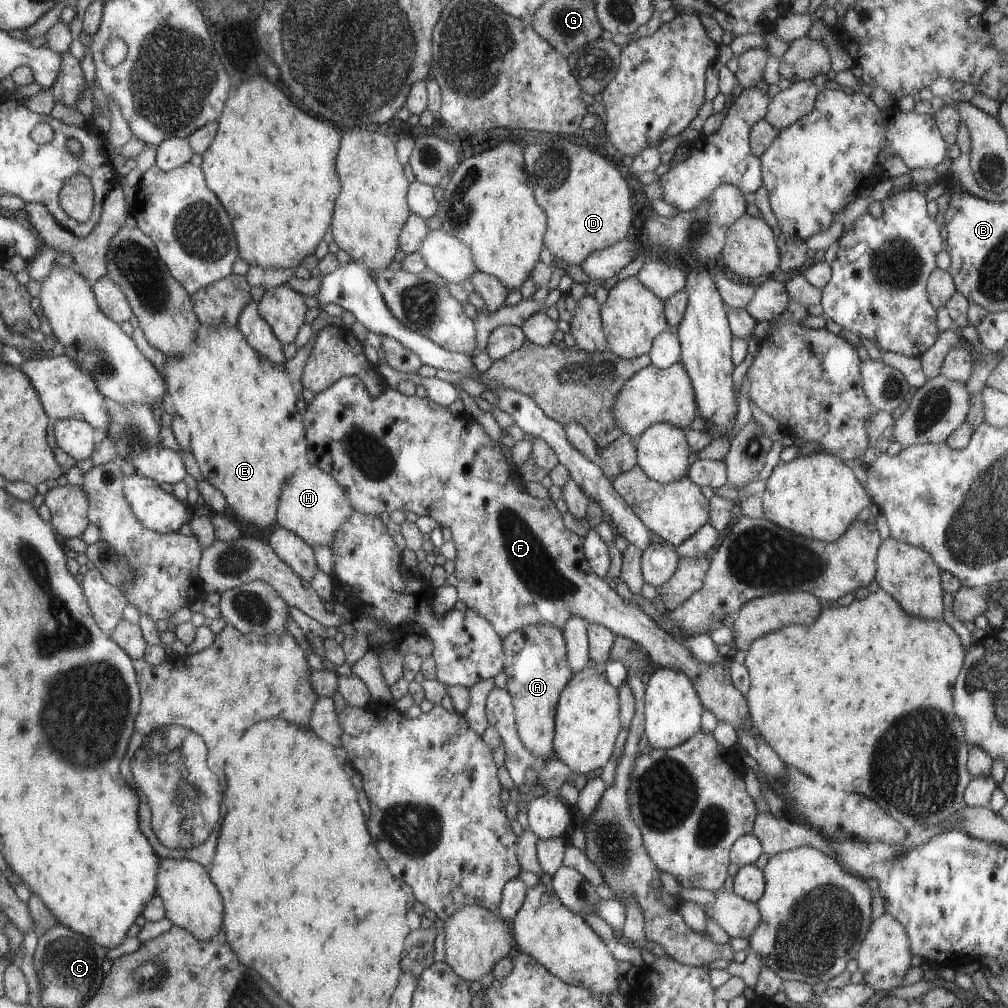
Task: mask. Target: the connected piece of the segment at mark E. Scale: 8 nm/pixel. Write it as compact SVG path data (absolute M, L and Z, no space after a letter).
M219 325L218 327L200 326L199 336L195 339L194 345L190 346L190 353L183 357L166 357L164 368L166 390L171 397L175 414L180 416L181 420L188 426L188 450L193 455L203 480L206 480L221 492L227 506L232 508L233 517L236 520L255 526L262 533L266 533L271 529L272 525L276 525L278 500L281 497L283 485L286 485L286 482L290 481L290 478L294 477L297 471L307 470L310 466L307 458L305 458L306 438L303 438L304 424L301 424L301 416L295 410L293 386L291 386L287 374L281 368L273 368L273 365L269 359L264 359L262 355L259 355L257 351L251 348L237 326L226 327L225 325Z

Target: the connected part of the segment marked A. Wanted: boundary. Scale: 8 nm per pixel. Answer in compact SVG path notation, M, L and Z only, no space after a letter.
M526 624L512 630L502 637L502 649L505 651L505 664L501 672L506 674L506 690L511 695L514 706L516 731L523 746L532 754L548 760L554 757L554 714L557 712L558 698L566 682L573 676L569 659L566 657L566 639L562 627L544 624Z

